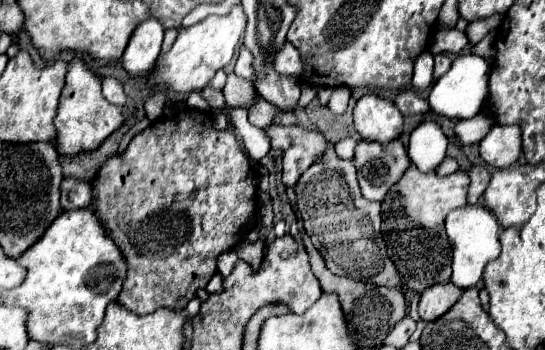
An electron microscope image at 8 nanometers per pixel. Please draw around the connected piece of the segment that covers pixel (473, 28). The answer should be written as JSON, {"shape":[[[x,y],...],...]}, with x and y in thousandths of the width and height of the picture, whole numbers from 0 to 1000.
{"shape":[[[903,46],[903,51],[892,51],[892,57],[873,57],[873,63],[862,63],[859,69],[859,91],[855,91],[855,103],[859,103],[859,114],[862,114],[862,126],[873,126],[873,120],[881,120],[892,97],[895,97],[895,86],[899,80],[906,80],[906,74],[914,74],[914,63],[921,57],[921,46]]]}

